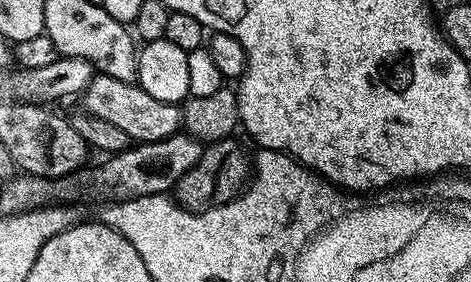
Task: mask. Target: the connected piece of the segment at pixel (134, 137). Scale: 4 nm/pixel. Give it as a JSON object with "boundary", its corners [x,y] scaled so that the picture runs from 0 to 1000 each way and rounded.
{"boundary":[[[221,262],[200,266],[191,305],[176,330],[180,383],[191,415],[208,411],[242,447],[253,447],[282,504],[350,496],[386,465],[384,387],[378,372],[338,362],[321,348],[289,294]]]}

